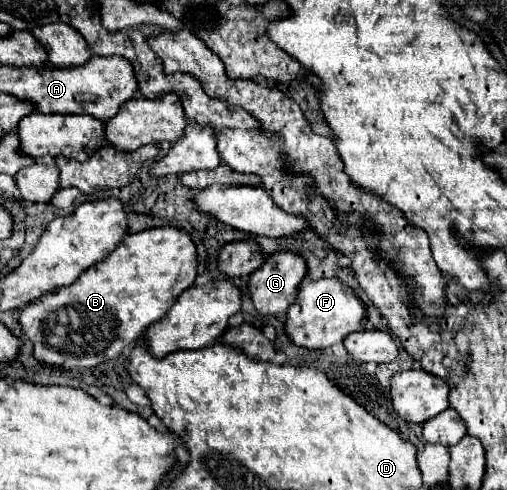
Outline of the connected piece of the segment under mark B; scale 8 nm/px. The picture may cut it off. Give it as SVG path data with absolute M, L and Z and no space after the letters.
M152 227L140 233L126 235L112 253L112 257L106 257L94 267L90 267L88 273L76 279L70 287L58 287L40 297L40 301L48 309L48 317L44 321L36 321L32 327L26 329L28 339L34 343L34 357L40 363L58 365L68 371L74 367L96 367L98 363L118 357L126 347L138 341L152 323L160 321L168 313L176 297L184 289L194 285L196 273L196 245L184 229Z

